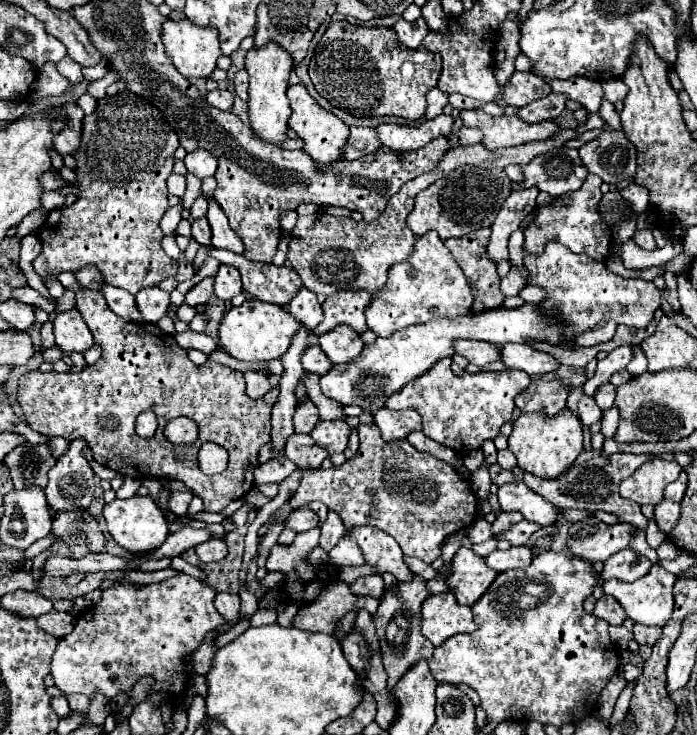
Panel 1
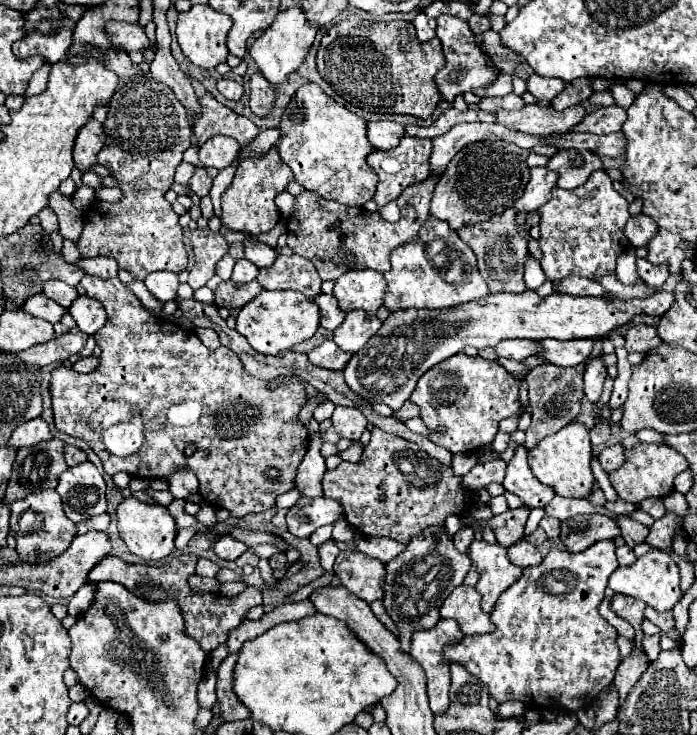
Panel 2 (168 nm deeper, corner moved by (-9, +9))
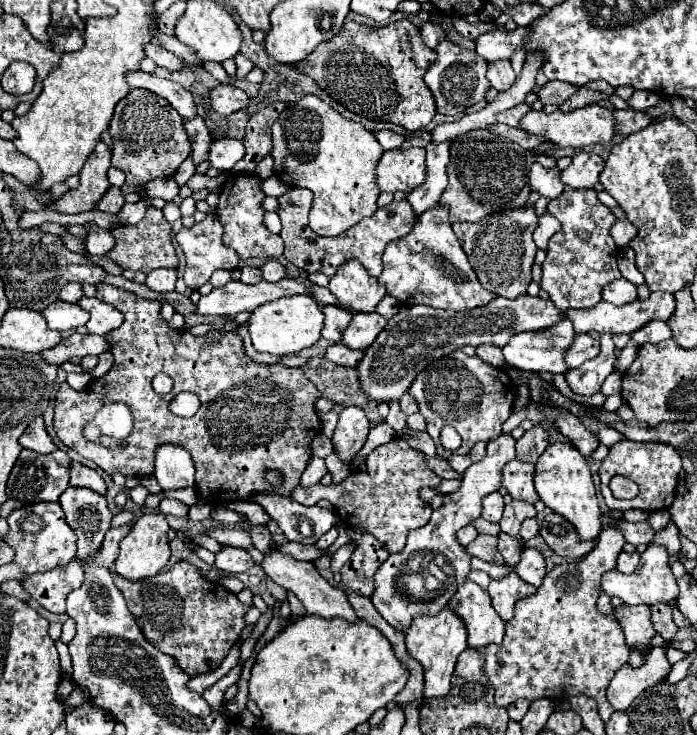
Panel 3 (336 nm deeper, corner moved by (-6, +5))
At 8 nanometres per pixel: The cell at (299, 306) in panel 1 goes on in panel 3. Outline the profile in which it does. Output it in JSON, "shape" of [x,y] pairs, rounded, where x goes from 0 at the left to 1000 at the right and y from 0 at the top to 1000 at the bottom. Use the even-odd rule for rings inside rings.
{"shape":[[[466,415],[463,418],[463,429],[466,429],[466,448],[463,448],[463,459],[469,464],[486,467],[492,459],[492,450],[501,445],[501,437],[506,434],[506,426],[481,415]]]}

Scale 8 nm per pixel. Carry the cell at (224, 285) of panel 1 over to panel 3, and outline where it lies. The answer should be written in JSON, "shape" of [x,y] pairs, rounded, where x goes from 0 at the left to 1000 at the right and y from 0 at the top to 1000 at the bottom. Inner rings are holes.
{"shape":[[[349,363],[346,366],[346,382],[366,388],[366,385],[374,382],[374,369],[366,366],[366,363]]]}

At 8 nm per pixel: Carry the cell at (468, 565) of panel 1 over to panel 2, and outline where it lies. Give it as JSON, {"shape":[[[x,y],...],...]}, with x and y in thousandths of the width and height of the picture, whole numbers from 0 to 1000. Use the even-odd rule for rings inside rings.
{"shape":[[[677,736],[671,755],[674,755],[677,771],[689,780],[683,801],[692,810],[692,829],[697,834],[706,834],[709,820],[717,812],[717,807],[729,801],[746,785],[749,774],[735,769],[720,741],[700,741],[697,736]]]}

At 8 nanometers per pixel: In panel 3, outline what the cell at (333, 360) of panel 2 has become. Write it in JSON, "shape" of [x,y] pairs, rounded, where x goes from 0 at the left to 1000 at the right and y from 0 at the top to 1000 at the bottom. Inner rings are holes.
{"shape":[[[484,467],[484,469],[478,469],[478,472],[469,475],[469,483],[466,483],[466,486],[469,486],[472,491],[484,494],[484,497],[512,499],[515,491],[518,491],[518,486],[521,486],[521,480],[524,480],[524,478],[506,478],[506,475],[501,475],[498,469]]]}

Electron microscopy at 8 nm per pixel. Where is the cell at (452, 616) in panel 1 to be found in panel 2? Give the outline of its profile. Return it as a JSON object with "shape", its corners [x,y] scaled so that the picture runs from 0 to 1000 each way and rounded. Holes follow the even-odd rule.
{"shape":[[[660,796],[654,799],[631,826],[634,842],[651,842],[660,850],[660,859],[666,864],[689,864],[709,859],[709,850],[703,848],[700,837],[689,826],[689,807],[680,799]]]}

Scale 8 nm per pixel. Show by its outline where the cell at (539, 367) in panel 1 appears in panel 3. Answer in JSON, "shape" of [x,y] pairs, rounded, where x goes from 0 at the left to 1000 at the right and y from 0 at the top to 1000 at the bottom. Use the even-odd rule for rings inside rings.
{"shape":[[[828,456],[822,472],[811,480],[811,491],[819,502],[825,502],[834,494],[839,494],[857,483],[859,483],[859,464],[854,464],[845,456]]]}

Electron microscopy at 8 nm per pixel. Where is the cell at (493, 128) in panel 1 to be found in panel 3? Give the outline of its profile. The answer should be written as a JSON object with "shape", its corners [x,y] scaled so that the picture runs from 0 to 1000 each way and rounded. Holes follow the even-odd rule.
{"shape":[[[842,143],[834,146],[828,151],[796,151],[791,156],[785,156],[782,151],[759,151],[750,162],[747,162],[747,176],[753,176],[756,181],[765,184],[779,184],[788,192],[793,192],[799,200],[822,200],[822,203],[836,203],[854,195],[871,197],[882,189],[882,178],[885,178],[885,165],[879,159],[877,148],[868,148],[862,143]]]}

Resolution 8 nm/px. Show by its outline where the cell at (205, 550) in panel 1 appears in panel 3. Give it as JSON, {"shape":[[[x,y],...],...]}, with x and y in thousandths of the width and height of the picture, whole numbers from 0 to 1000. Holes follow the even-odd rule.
{"shape":[[[320,744],[320,750],[314,750],[308,755],[308,771],[317,774],[317,777],[326,777],[326,780],[352,780],[363,769],[366,766],[352,747]]]}

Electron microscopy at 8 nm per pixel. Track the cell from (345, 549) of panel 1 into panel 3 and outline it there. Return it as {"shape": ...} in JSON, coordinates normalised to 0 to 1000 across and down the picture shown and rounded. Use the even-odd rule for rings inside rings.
{"shape":[[[567,595],[564,600],[529,616],[524,644],[518,641],[504,644],[492,657],[472,660],[472,663],[461,657],[446,663],[426,660],[418,676],[432,687],[455,687],[458,679],[472,679],[498,717],[524,720],[538,733],[552,739],[552,744],[561,752],[570,752],[581,744],[584,725],[607,717],[621,698],[621,693],[601,676],[601,665],[627,663],[630,657],[633,657],[633,649],[627,649],[613,635],[610,622],[593,611],[584,614],[584,600],[578,600],[575,595]]]}

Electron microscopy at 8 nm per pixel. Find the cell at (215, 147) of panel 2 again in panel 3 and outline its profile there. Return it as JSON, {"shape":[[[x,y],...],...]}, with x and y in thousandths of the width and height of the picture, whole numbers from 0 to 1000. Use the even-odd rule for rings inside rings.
{"shape":[[[314,189],[303,195],[303,205],[300,205],[300,222],[303,227],[311,227],[314,233],[329,233],[334,230],[334,224],[340,219],[346,219],[352,214],[352,200],[349,192],[343,189]]]}

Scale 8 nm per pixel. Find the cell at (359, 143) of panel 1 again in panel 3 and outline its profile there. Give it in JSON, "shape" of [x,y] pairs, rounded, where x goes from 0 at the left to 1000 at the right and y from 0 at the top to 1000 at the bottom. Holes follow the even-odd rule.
{"shape":[[[541,178],[538,186],[541,186],[541,192],[547,195],[549,203],[572,203],[578,197],[578,192],[581,192],[578,184],[570,184],[564,178]]]}

